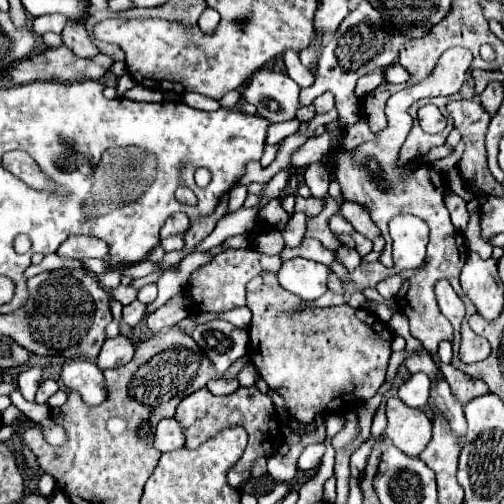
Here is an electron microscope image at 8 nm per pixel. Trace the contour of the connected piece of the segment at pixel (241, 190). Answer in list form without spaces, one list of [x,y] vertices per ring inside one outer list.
[[[245,185],[234,186],[229,192],[228,209],[229,213],[240,209],[247,197],[247,187]]]

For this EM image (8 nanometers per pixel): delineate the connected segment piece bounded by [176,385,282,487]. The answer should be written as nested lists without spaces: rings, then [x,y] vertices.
[[[254,385],[252,387],[238,387],[232,395],[226,395],[226,397],[216,397],[206,387],[198,389],[196,393],[188,395],[178,405],[176,419],[184,425],[186,447],[188,449],[196,449],[200,443],[210,439],[212,435],[216,435],[224,427],[242,425],[248,431],[248,447],[246,447],[244,455],[240,457],[240,461],[228,471],[228,481],[230,481],[232,487],[238,487],[250,475],[250,467],[252,467],[252,461],[256,457],[274,455],[276,447],[272,447],[272,441],[276,437],[278,437],[278,443],[282,443],[282,435],[278,433],[278,417],[276,417],[276,411],[274,411],[274,403],[268,395],[260,393],[258,387],[254,387]]]

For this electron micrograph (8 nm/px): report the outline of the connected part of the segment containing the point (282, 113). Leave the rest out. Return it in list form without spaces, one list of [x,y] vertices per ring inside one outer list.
[[[258,69],[242,91],[242,99],[256,105],[258,115],[278,123],[296,115],[300,87],[286,73]]]

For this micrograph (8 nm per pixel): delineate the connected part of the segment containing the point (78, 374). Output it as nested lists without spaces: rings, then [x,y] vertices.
[[[70,361],[62,367],[62,383],[70,389],[80,393],[86,405],[100,405],[108,397],[108,387],[102,371],[90,361]]]

